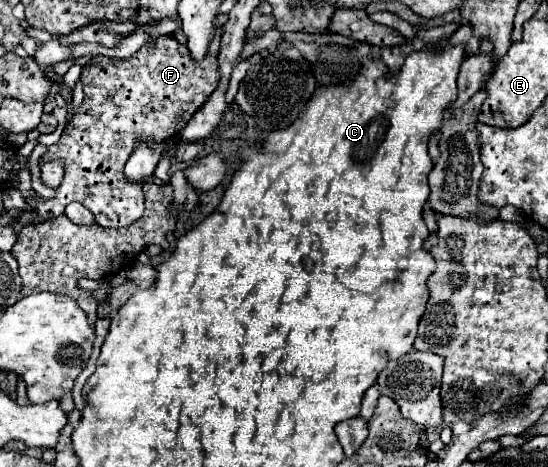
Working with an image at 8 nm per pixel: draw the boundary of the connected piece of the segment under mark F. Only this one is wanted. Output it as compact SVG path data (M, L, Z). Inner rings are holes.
M222 29L216 31L216 37L210 45L208 55L196 63L190 59L190 53L184 45L180 45L176 39L158 37L152 43L144 45L138 53L134 53L130 59L114 59L114 57L94 57L88 65L84 65L80 81L84 85L84 103L80 105L78 115L66 125L62 137L58 143L50 145L42 159L64 159L64 179L60 187L54 189L54 197L46 199L40 195L32 195L26 199L26 203L32 207L30 211L20 211L16 217L16 223L20 227L24 225L36 225L36 219L58 219L64 215L64 207L72 201L78 201L92 209L92 213L98 217L100 227L128 227L134 221L138 221L144 213L144 193L142 187L136 183L132 185L124 177L124 163L132 155L136 143L162 143L172 139L176 133L184 129L184 125L190 121L190 117L202 107L202 103L212 95L218 83L218 47L220 47L220 35Z

